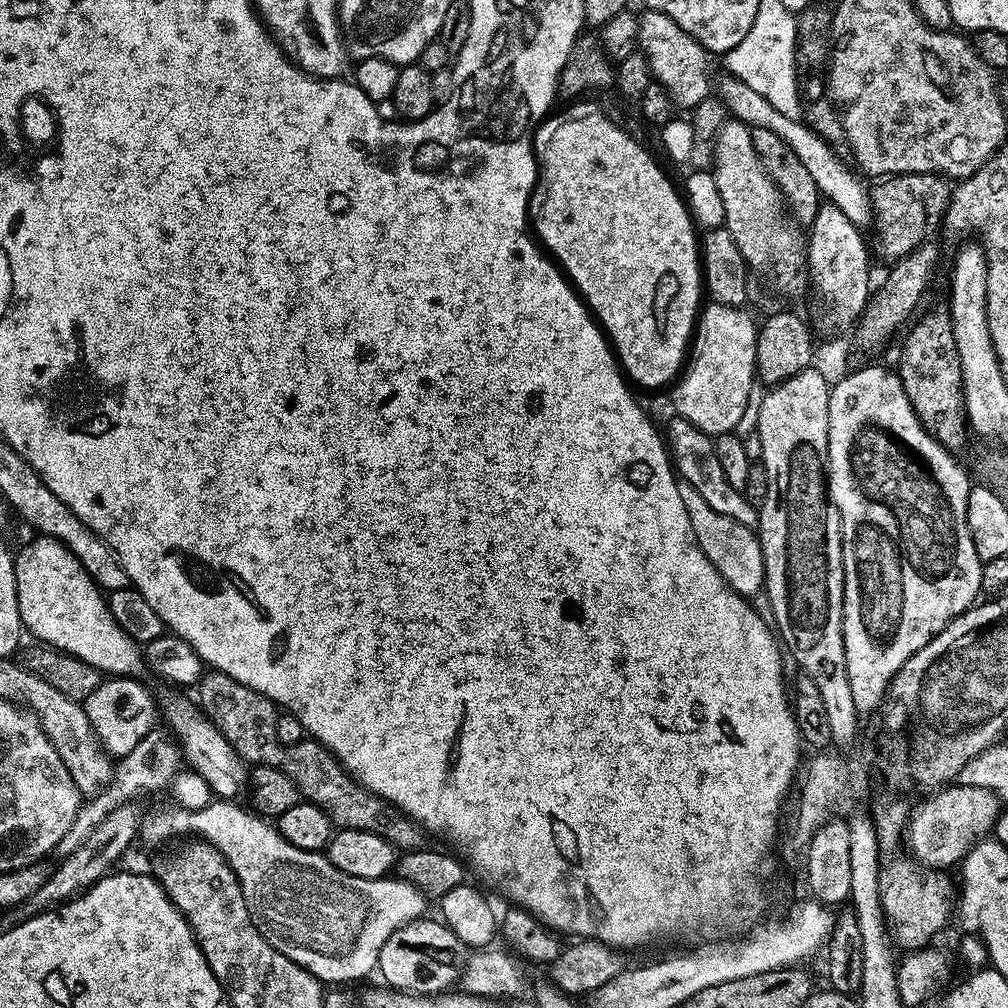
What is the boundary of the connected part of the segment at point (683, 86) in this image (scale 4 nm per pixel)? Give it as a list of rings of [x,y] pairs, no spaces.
[[[645,11],[640,16],[639,47],[648,64],[652,68],[655,83],[662,85],[672,96],[677,109],[695,110],[703,100],[707,100],[714,92],[712,80],[712,64],[710,53],[686,30],[682,30],[666,14]]]

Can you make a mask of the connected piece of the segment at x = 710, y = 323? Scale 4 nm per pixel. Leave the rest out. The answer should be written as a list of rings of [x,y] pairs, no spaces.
[[[709,303],[701,313],[700,321],[698,324],[698,333],[696,341],[692,346],[692,357],[689,359],[687,368],[683,373],[681,379],[677,381],[677,384],[671,389],[672,392],[672,404],[676,411],[674,411],[679,417],[688,420],[690,423],[701,429],[706,435],[719,438],[724,435],[729,435],[734,431],[737,431],[738,424],[743,420],[750,400],[752,398],[752,392],[754,390],[754,378],[758,376],[758,365],[759,365],[759,327],[756,326],[753,318],[747,313],[748,310],[741,307],[726,306],[722,304]]]

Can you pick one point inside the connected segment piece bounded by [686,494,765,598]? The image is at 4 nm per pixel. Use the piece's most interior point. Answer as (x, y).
(735, 551)

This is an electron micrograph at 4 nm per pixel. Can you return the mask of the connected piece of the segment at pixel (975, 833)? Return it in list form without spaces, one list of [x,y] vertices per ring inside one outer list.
[[[957,784],[922,803],[918,810],[911,811],[906,829],[908,848],[913,857],[922,856],[928,862],[938,860],[937,867],[942,870],[961,865],[970,850],[995,831],[1002,811],[1002,800],[995,792]]]

